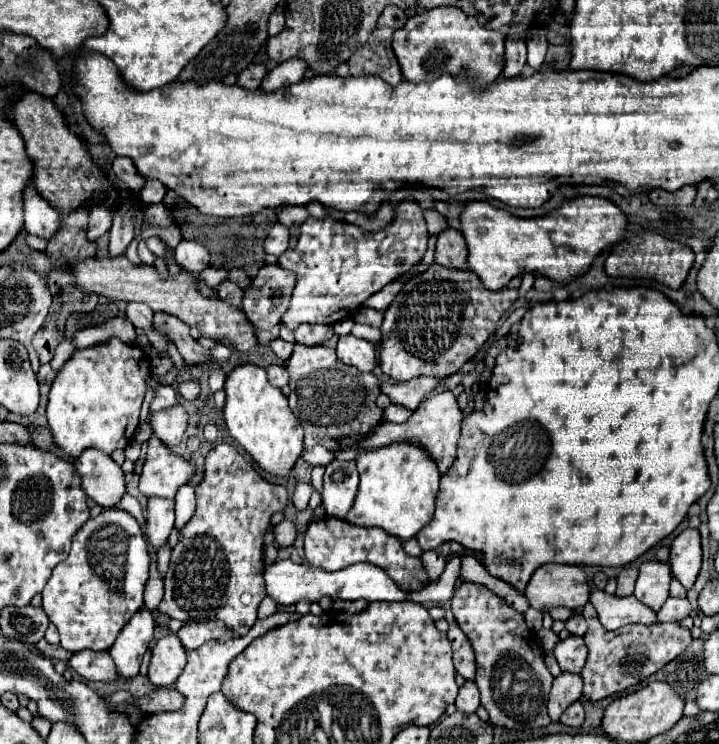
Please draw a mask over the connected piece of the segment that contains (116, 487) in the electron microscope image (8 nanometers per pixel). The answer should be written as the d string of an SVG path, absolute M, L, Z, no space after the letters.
M85 449L73 459L81 487L101 507L113 507L125 495L125 479L121 467L97 449Z

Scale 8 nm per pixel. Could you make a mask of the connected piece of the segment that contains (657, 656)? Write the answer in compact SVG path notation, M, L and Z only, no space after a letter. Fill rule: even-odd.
M591 603L583 607L583 617L587 619L587 633L585 643L589 649L587 663L581 671L583 677L583 697L589 701L605 699L613 693L621 693L633 685L637 685L639 679L653 675L661 667L665 667L669 661L673 661L677 655L685 651L685 647L691 643L691 631L683 627L681 623L653 623L653 625L625 625L617 631L605 631L597 619L597 611Z

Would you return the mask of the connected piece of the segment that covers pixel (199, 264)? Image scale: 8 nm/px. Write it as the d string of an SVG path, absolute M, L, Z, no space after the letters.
M181 241L175 247L175 261L183 271L201 273L205 267L209 267L209 251L195 241Z

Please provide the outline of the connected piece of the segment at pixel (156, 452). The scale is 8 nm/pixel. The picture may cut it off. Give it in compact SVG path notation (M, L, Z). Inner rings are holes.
M155 433L149 437L149 451L145 455L143 471L139 475L139 491L149 497L175 499L181 485L189 483L193 475L193 465L181 455L169 451Z

